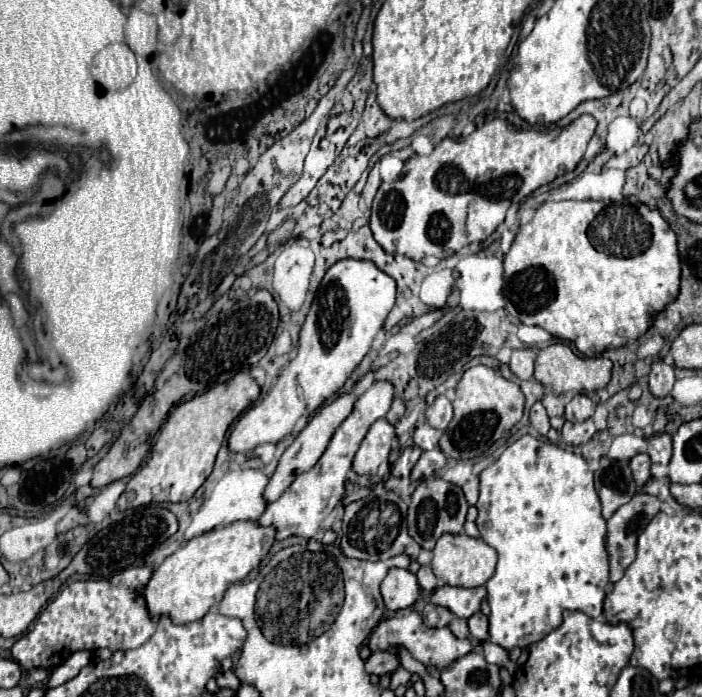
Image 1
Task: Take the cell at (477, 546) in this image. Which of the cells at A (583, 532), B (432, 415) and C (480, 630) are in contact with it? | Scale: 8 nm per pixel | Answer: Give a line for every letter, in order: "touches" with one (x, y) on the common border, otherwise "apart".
A: touches (496, 560)
B: apart
C: apart

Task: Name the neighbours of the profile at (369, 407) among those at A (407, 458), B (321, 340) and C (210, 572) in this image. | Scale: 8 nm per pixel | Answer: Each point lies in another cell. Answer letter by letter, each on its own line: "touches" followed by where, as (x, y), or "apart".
A: apart
B: apart
C: touches (266, 526)

